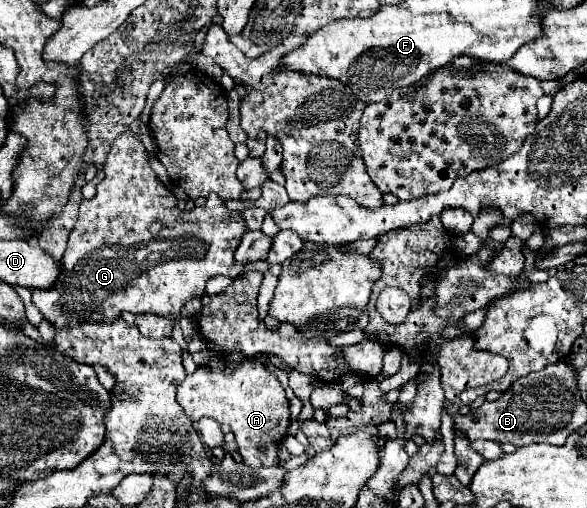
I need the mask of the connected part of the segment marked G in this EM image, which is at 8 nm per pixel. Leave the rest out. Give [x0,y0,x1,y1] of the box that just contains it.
[32,130,248,330]

